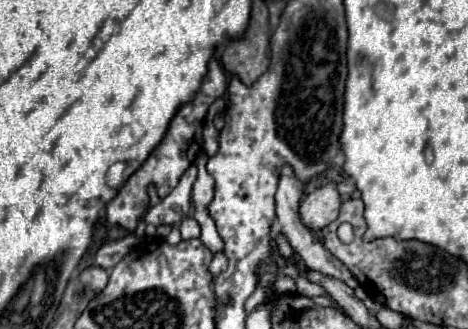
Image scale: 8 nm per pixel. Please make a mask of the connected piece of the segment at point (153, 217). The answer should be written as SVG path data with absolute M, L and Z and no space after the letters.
M192 164L184 176L180 178L176 190L168 194L168 198L160 200L144 214L144 222L162 226L162 224L178 224L182 222L192 210L192 182L196 180L196 166Z

